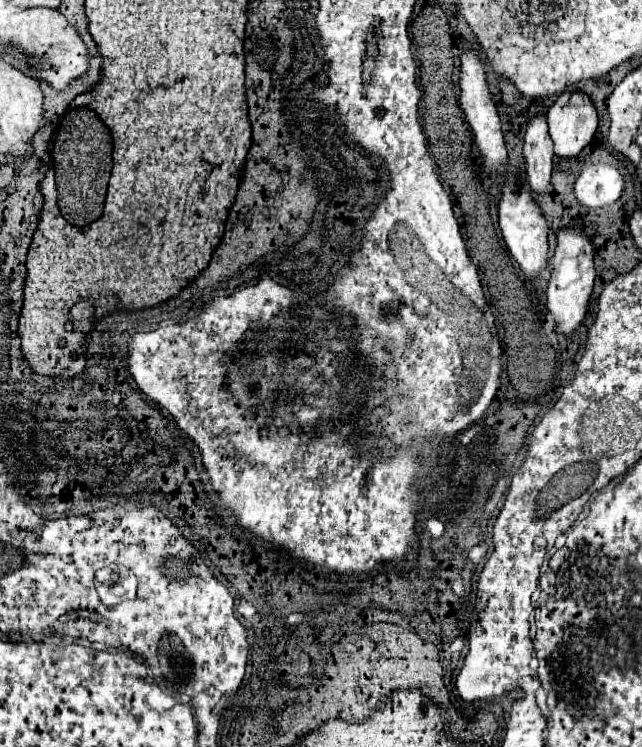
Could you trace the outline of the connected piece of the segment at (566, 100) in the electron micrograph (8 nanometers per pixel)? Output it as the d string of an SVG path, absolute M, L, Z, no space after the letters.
M562 93L548 109L550 137L558 157L576 157L594 137L598 127L596 107L590 97L582 107L570 105L570 93Z

